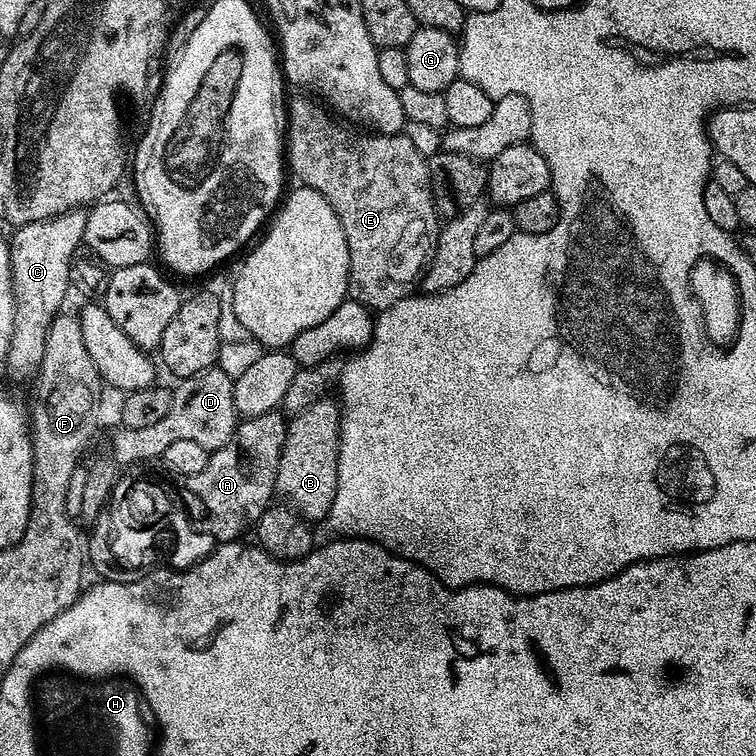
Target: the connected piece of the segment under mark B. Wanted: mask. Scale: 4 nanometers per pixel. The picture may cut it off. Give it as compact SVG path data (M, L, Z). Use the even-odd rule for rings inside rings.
M335 399L314 402L287 421L288 433L276 471L276 492L305 520L323 521L328 515L338 482L340 457L340 406Z

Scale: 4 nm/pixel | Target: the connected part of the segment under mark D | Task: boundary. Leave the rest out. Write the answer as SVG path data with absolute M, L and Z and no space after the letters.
M217 366L190 374L179 381L180 385L172 388L170 411L166 418L154 422L154 426L141 428L117 427L112 436L111 455L117 464L127 466L139 460L152 460L163 457L166 446L174 442L198 442L198 446L215 450L226 446L234 434L238 423L238 413L234 406L234 380Z

